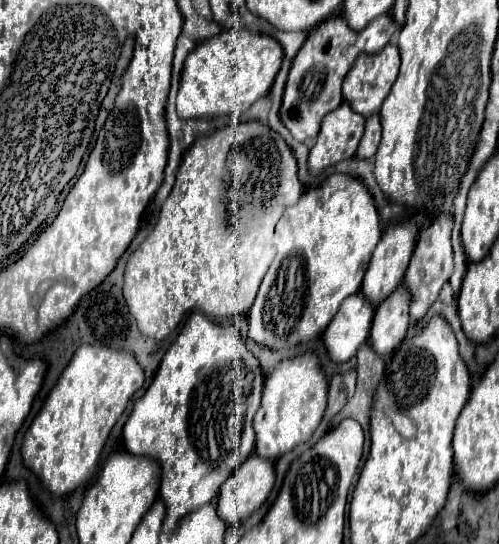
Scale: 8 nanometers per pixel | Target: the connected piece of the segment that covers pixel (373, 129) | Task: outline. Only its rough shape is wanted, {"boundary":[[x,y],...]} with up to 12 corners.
{"boundary":[[379,116],[367,118],[363,140],[357,148],[359,160],[375,156],[381,142]]}

